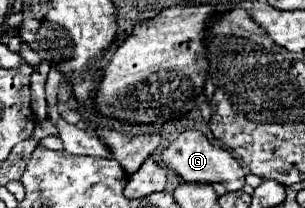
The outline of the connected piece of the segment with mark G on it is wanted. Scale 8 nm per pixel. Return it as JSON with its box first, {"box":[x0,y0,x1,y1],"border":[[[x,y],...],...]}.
{"box":[162,130,244,192],"border":[[[186,130],[182,132],[164,152],[162,152],[162,160],[164,164],[168,164],[178,176],[182,176],[186,182],[220,182],[222,186],[226,186],[226,190],[236,192],[242,190],[244,186],[244,170],[238,164],[238,160],[224,148],[212,146],[210,140],[198,132],[198,130]]]}

